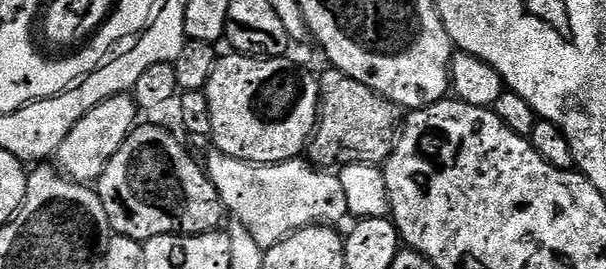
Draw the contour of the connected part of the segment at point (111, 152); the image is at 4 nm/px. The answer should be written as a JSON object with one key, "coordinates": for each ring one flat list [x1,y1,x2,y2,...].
{"coordinates":[[132,94,116,95,87,112,82,119,67,133,67,137,59,145,55,156,55,166,58,171,74,183,92,184,100,179,103,169,119,153,119,145,127,141,127,137,138,126,139,108]]}

